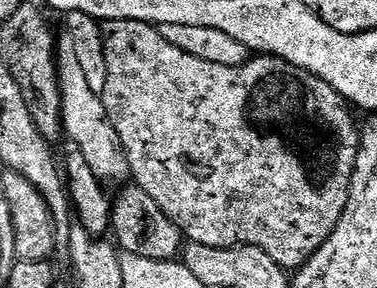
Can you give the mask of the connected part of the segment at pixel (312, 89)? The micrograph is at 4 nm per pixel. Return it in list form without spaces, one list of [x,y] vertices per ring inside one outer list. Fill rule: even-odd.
[[[135,20],[105,21],[105,23],[102,24],[102,37],[104,38],[104,54],[108,58],[108,86],[104,86],[104,94],[101,98],[110,115],[112,126],[116,126],[116,134],[120,138],[120,142],[126,151],[126,157],[130,163],[130,176],[132,177],[133,183],[137,185],[137,187],[144,189],[145,192],[155,200],[156,206],[160,206],[160,210],[164,210],[164,214],[168,214],[168,218],[172,218],[174,225],[182,231],[183,237],[185,237],[189,243],[216,246],[217,248],[239,248],[240,245],[247,244],[248,246],[261,250],[263,257],[265,257],[267,261],[275,260],[273,263],[277,265],[277,267],[287,270],[297,270],[308,263],[312,258],[312,254],[316,254],[316,250],[320,250],[320,246],[324,246],[324,242],[332,234],[332,230],[336,230],[336,226],[340,222],[340,218],[348,206],[350,183],[352,182],[354,167],[356,166],[356,154],[358,153],[360,124],[354,121],[353,114],[355,115],[355,113],[352,111],[351,105],[346,99],[332,86],[328,86],[328,82],[316,78],[316,74],[312,74],[300,66],[294,66],[292,62],[288,62],[279,56],[258,54],[240,66],[220,66],[220,62],[196,58],[196,54],[184,54],[184,50],[180,50],[180,46],[172,46],[172,42],[168,42],[168,38],[164,38],[161,31],[159,31],[155,25],[136,22]]]

